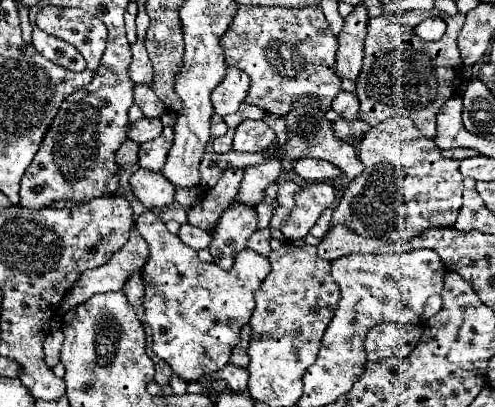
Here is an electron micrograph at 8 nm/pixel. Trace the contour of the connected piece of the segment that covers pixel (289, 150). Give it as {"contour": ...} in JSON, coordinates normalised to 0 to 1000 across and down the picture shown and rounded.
{"contour":[[[620,233],[620,238],[608,238],[592,253],[588,273],[572,287],[576,292],[576,307],[580,307],[580,351],[576,356],[547,356],[543,361],[543,376],[564,386],[568,396],[576,386],[584,386],[592,396],[592,405],[612,391],[612,386],[636,386],[636,391],[657,391],[665,400],[673,400],[677,410],[685,410],[705,440],[713,440],[717,430],[725,430],[733,420],[733,400],[721,391],[717,381],[717,361],[709,351],[701,351],[697,342],[685,342],[677,337],[677,322],[673,322],[673,302],[657,287],[657,273],[644,263],[648,248],[632,233]]]}

